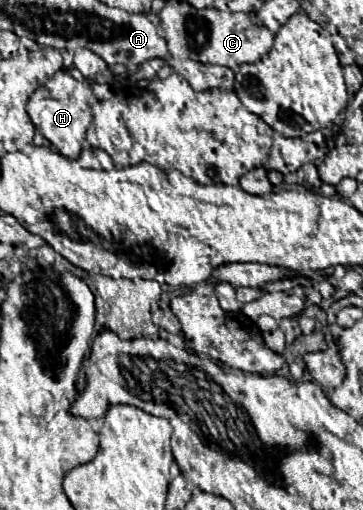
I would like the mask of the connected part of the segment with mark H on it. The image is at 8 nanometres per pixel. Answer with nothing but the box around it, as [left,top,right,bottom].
[28,70,94,160]

